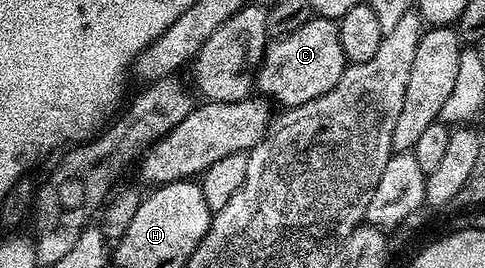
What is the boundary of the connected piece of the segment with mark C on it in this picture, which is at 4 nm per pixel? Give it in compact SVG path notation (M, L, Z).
M314 16L303 28L295 28L295 32L272 39L266 45L265 55L255 71L255 90L262 99L273 104L278 102L281 108L307 104L307 100L315 100L335 88L346 65L337 22Z

